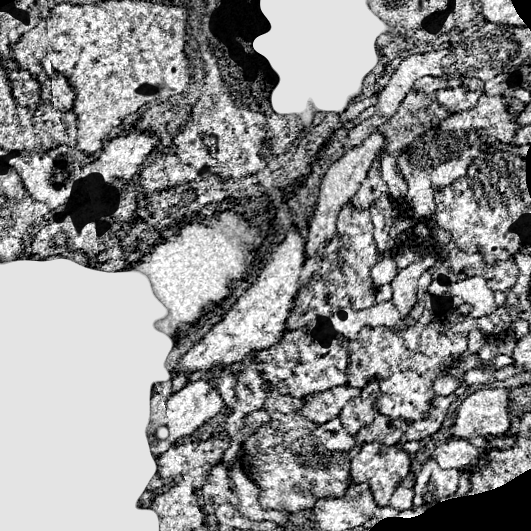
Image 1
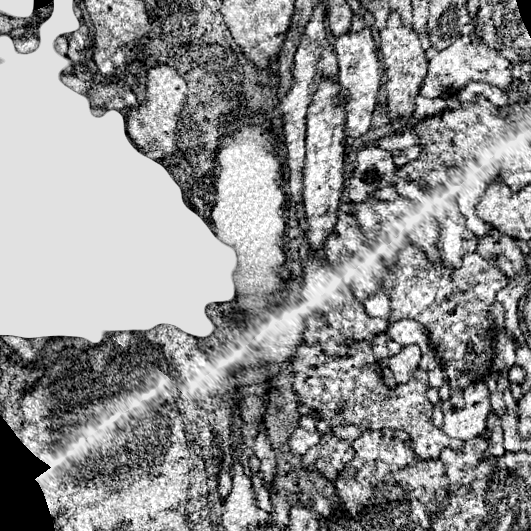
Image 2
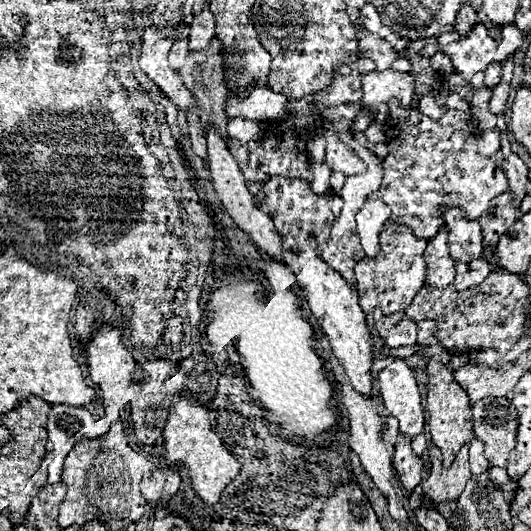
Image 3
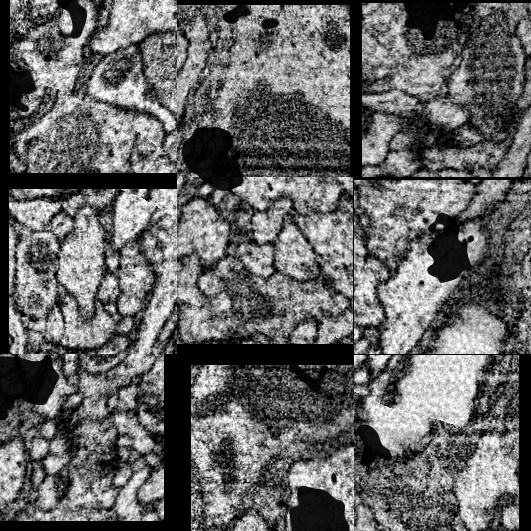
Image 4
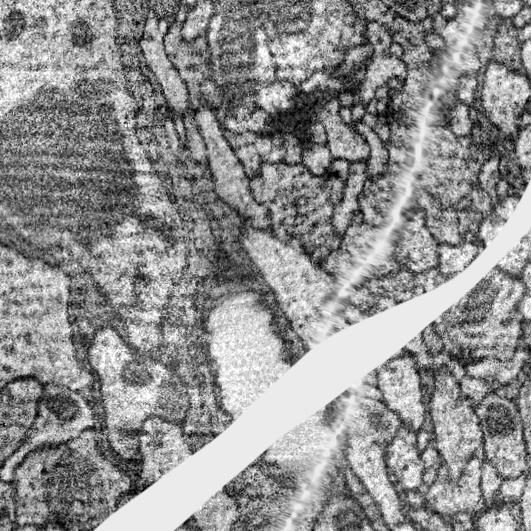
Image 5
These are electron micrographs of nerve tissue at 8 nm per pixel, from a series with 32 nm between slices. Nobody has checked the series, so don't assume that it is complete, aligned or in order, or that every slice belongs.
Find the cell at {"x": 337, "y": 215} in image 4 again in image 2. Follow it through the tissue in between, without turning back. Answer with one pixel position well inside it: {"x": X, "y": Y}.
{"x": 390, "y": 214}

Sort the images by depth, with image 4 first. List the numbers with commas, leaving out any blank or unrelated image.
4, 5, 1, 3, 2

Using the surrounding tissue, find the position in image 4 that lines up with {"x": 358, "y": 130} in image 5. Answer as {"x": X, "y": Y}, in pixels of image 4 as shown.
{"x": 148, "y": 472}

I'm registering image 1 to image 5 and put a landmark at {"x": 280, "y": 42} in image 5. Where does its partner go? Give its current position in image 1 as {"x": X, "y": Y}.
{"x": 463, "y": 189}

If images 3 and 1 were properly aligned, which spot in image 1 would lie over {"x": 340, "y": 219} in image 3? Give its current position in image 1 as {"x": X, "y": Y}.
{"x": 357, "y": 310}

